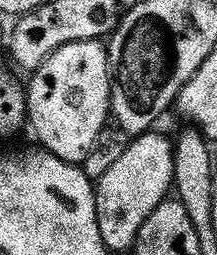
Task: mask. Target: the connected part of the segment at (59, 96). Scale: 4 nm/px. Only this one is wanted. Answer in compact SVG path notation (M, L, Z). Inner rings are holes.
M100 39L63 44L27 79L27 123L44 150L68 163L84 164L109 114L109 53Z

